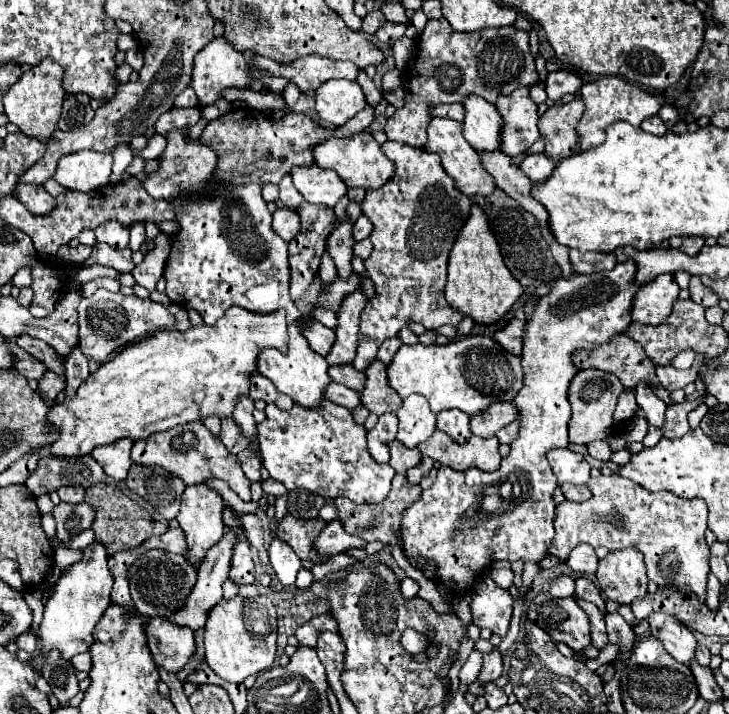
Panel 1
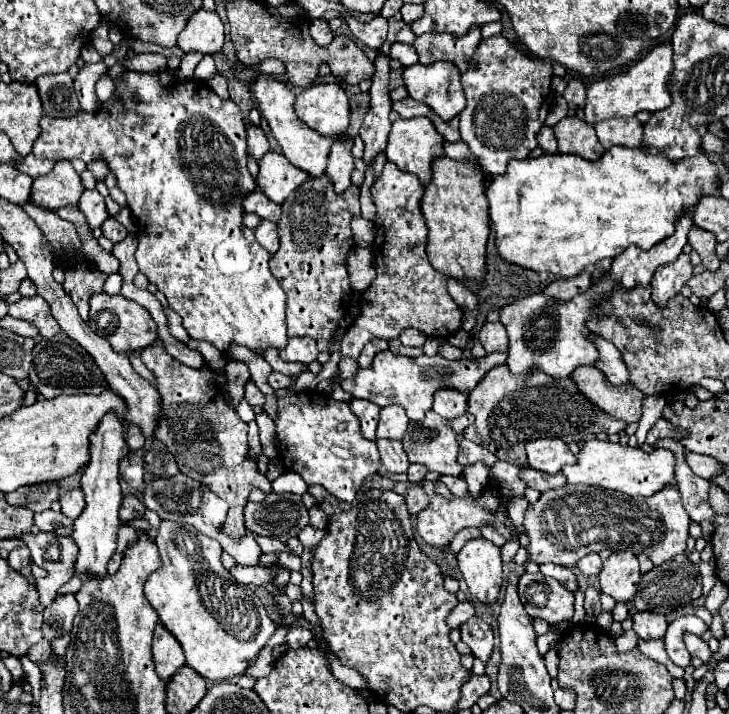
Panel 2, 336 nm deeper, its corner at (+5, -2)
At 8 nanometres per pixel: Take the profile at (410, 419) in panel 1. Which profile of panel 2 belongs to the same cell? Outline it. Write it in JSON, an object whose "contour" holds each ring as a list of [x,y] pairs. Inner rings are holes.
{"contour":[[[397,405],[383,407],[375,437],[377,439],[401,439],[405,435],[407,423],[409,423],[409,419],[407,419],[405,411],[401,411],[401,407],[397,407]]]}

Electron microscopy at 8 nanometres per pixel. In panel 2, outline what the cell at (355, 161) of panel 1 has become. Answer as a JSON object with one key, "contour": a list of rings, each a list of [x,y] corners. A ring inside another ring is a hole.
{"contour":[[[259,75],[253,79],[251,93],[259,105],[261,115],[265,115],[267,125],[281,145],[283,155],[299,169],[307,171],[311,177],[319,177],[325,173],[327,167],[327,157],[329,157],[329,147],[333,145],[333,139],[325,139],[323,135],[317,135],[313,129],[309,129],[293,111],[293,99],[295,93],[287,87],[287,83],[271,77],[271,75]]]}

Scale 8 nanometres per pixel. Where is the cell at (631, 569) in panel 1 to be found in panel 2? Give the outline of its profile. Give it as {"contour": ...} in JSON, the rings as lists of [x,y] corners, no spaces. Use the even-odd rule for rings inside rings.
{"contour":[[[617,551],[611,553],[603,569],[599,573],[599,585],[601,591],[611,595],[615,601],[629,601],[633,599],[637,585],[641,579],[639,561],[633,551]]]}

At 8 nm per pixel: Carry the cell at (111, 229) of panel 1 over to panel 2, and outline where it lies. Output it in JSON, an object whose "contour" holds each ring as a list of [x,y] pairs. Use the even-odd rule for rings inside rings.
{"contour":[[[109,217],[109,219],[101,225],[101,229],[103,229],[103,235],[105,235],[107,239],[111,239],[113,243],[117,243],[117,241],[121,241],[121,239],[127,237],[127,229],[125,229],[121,223],[117,223],[113,217]]]}

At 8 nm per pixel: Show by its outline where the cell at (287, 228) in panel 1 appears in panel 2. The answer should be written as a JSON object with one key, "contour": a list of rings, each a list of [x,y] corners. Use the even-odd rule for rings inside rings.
{"contour":[[[261,221],[255,227],[255,237],[257,241],[273,255],[279,249],[279,237],[277,237],[277,225],[269,223],[269,221]]]}

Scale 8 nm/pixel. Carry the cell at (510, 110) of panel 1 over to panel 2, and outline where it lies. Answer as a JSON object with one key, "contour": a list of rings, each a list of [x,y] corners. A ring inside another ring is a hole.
{"contour":[[[503,35],[481,39],[477,51],[473,53],[473,59],[469,61],[469,69],[461,73],[467,107],[459,115],[461,117],[459,131],[461,131],[461,141],[469,145],[471,153],[479,159],[479,167],[485,173],[503,175],[507,171],[509,159],[525,159],[537,147],[537,133],[549,113],[547,99],[551,97],[551,77],[553,77],[551,61],[521,53]]]}

